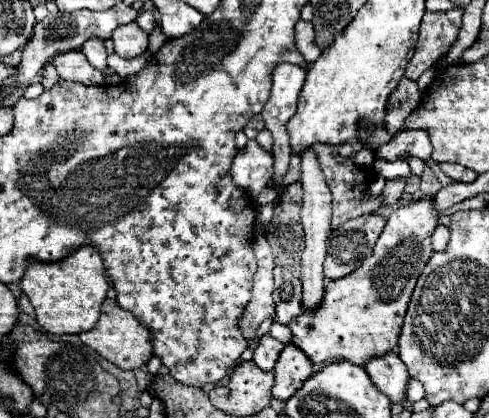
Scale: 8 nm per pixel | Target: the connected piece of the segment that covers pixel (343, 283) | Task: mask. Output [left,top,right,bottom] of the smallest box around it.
[288,194,440,366]

